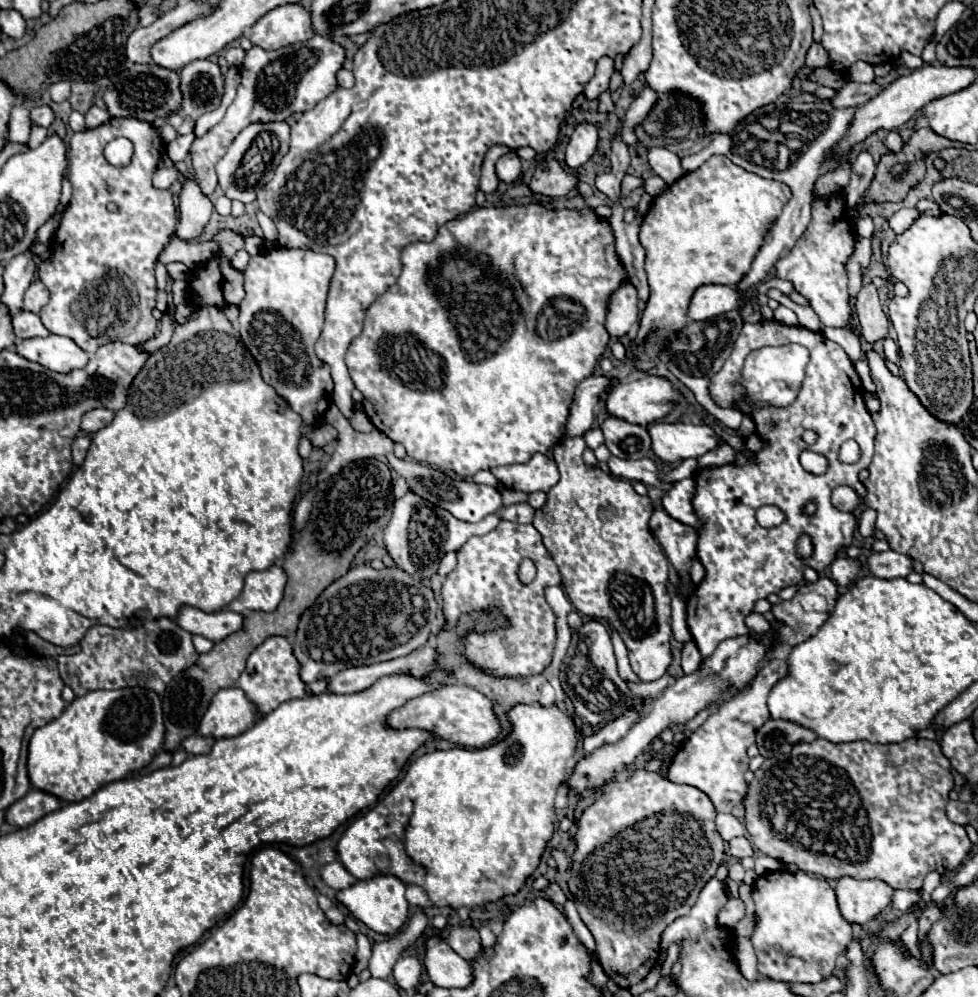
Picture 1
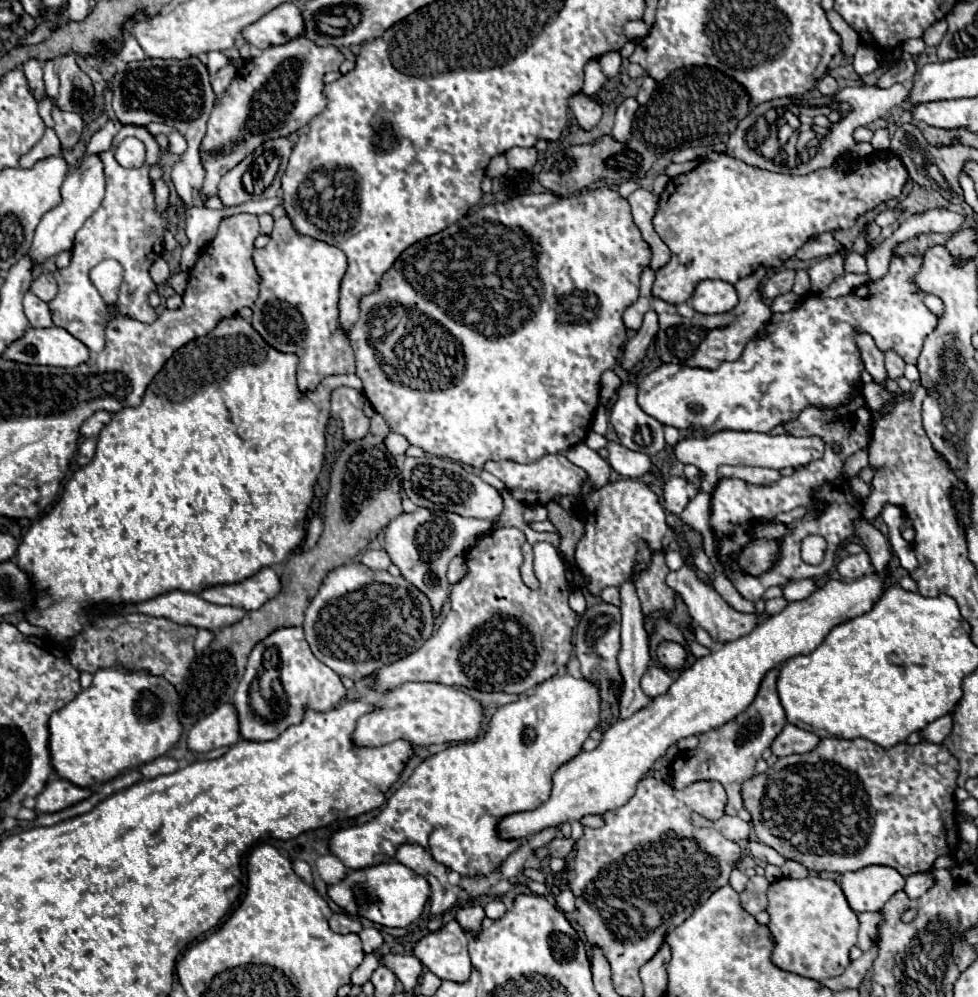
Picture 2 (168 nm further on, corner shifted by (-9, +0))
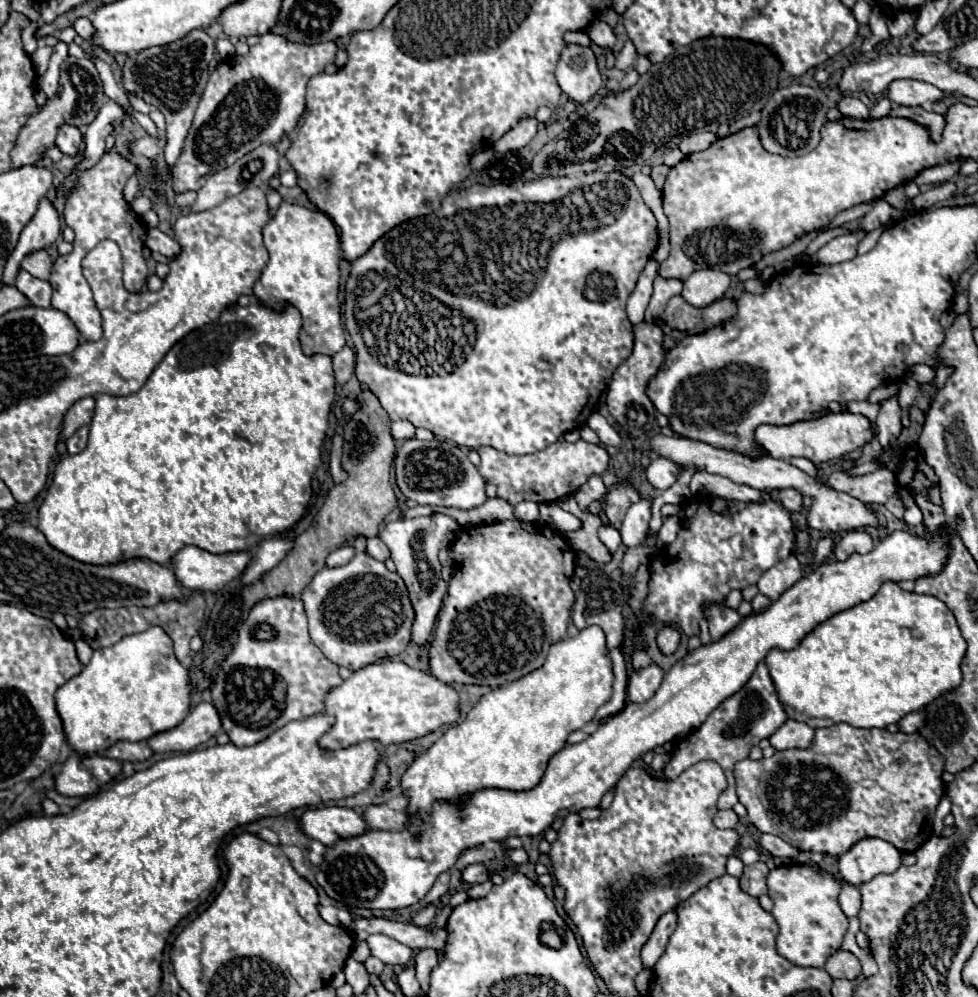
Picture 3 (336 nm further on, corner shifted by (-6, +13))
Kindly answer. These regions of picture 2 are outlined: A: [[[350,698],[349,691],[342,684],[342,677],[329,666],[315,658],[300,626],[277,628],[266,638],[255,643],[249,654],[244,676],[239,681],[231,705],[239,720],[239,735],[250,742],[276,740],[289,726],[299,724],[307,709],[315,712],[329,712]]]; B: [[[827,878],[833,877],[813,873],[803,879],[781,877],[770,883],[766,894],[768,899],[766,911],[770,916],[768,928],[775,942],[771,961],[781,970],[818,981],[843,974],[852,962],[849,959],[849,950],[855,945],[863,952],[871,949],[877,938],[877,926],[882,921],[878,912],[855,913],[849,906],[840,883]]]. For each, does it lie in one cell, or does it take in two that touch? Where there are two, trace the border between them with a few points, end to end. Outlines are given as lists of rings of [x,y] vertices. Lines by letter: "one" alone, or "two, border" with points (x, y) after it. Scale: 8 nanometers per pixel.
A: one
B: two, border (857, 913), (858, 929), (856, 944)

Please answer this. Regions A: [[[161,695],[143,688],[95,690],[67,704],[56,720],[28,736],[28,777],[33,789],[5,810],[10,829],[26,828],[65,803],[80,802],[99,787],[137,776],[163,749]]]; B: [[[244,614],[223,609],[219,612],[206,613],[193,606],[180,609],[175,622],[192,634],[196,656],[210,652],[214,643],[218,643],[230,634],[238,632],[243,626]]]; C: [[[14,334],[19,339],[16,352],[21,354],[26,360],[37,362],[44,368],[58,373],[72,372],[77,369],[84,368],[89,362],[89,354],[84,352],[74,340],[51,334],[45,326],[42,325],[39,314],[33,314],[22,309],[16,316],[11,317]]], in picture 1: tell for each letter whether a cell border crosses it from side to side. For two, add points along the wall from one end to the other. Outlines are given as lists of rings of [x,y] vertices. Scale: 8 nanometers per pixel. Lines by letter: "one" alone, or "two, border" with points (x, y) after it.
A: two, border (33, 789), (45, 791), (56, 797), (63, 804)
B: two, border (192, 635), (198, 633), (207, 637), (213, 643)
C: two, border (50, 332), (45, 337), (27, 337), (19, 341)

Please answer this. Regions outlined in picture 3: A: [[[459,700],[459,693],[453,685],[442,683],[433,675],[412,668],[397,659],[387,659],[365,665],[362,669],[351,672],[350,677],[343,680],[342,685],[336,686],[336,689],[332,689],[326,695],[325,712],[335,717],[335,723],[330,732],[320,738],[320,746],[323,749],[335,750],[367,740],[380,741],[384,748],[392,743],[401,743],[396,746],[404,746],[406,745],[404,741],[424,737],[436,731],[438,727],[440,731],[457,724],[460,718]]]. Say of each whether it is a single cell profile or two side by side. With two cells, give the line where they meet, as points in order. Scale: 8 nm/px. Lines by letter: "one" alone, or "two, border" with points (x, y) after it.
A: one

